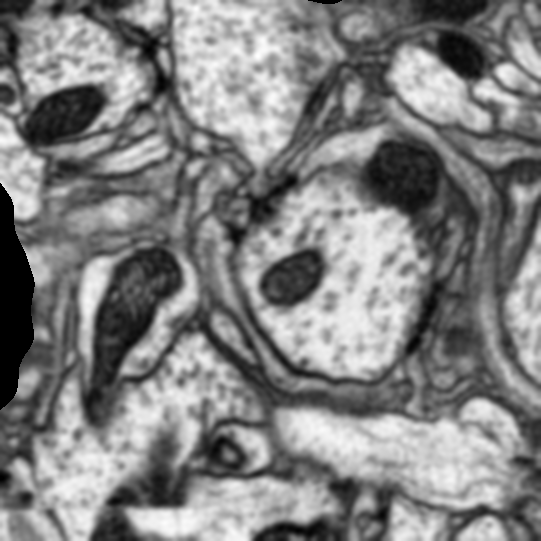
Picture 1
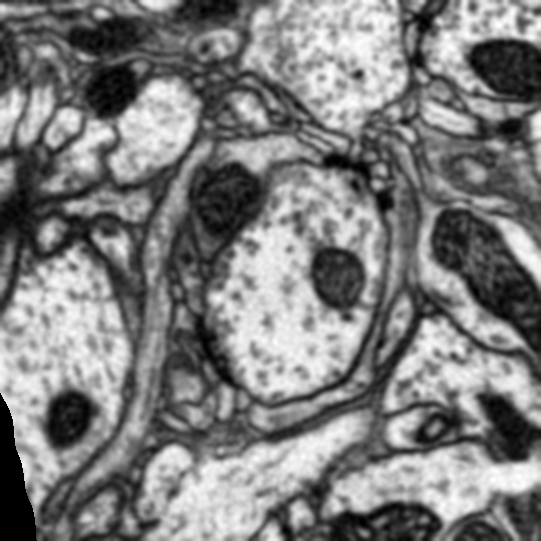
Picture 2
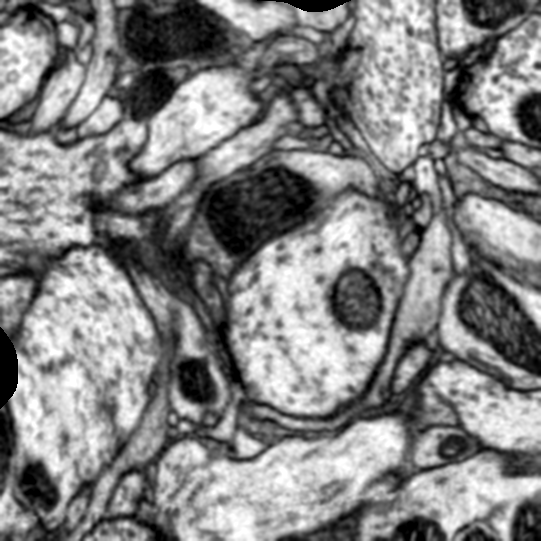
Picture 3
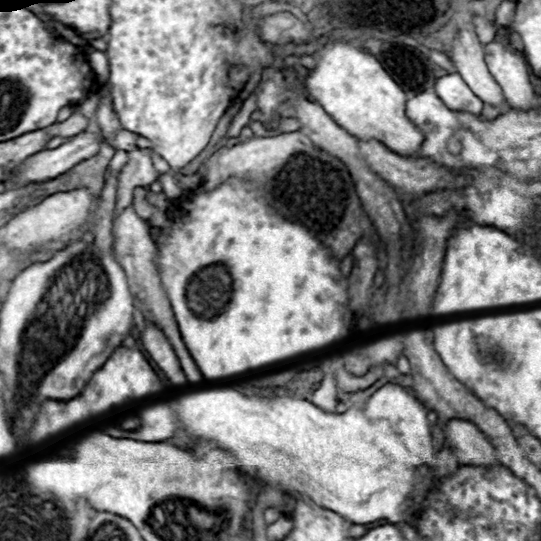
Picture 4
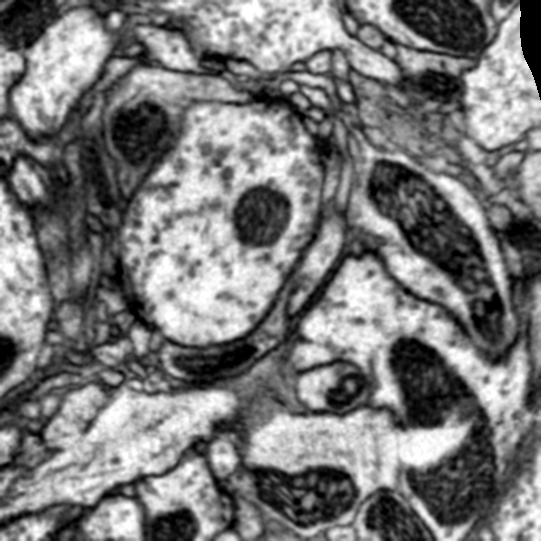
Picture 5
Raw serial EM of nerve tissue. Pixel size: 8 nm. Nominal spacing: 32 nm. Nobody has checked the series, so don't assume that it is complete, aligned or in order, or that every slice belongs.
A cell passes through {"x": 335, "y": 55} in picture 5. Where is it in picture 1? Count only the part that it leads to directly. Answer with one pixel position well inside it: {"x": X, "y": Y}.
{"x": 178, "y": 127}

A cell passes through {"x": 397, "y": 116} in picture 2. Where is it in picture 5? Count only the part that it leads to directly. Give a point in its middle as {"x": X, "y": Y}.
{"x": 320, "y": 64}

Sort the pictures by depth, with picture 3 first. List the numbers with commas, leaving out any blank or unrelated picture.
3, 4, 1, 2, 5

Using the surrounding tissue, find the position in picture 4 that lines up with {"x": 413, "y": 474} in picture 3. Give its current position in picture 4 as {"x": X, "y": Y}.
{"x": 172, "y": 447}

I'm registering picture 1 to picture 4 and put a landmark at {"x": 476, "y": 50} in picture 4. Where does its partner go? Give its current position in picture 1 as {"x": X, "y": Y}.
{"x": 526, "y": 36}

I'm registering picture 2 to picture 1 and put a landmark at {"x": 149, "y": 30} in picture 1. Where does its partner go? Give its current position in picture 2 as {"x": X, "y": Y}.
{"x": 421, "y": 3}

